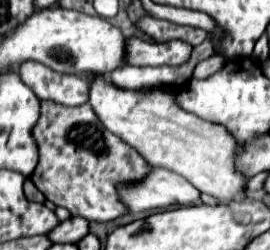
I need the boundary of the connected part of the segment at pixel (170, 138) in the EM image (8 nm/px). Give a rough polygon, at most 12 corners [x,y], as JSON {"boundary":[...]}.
{"boundary":[[92,77],[90,105],[154,167],[220,201],[244,197],[236,139],[172,91]]}

